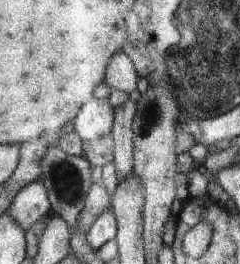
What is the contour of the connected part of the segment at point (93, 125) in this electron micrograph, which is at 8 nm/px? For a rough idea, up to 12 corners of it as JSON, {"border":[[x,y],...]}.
{"border":[[96,97],[73,122],[84,144],[111,135],[116,109]]}

